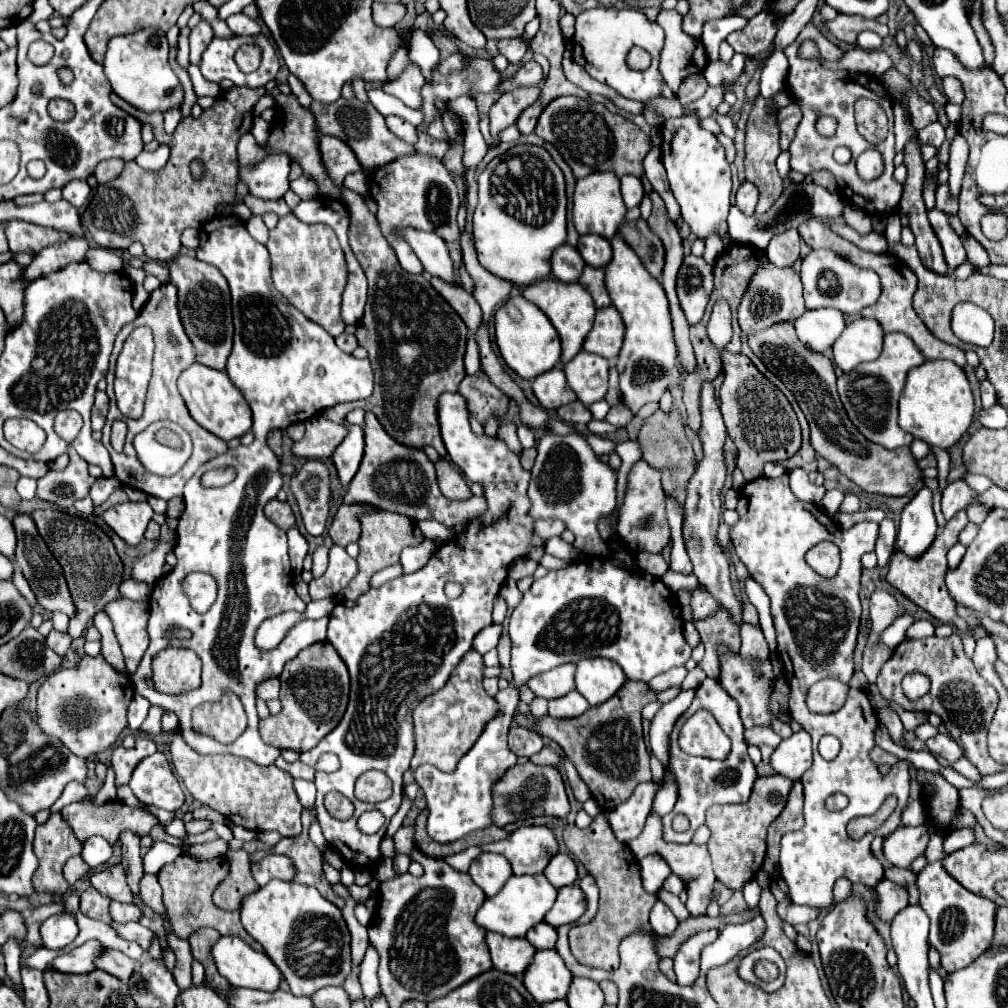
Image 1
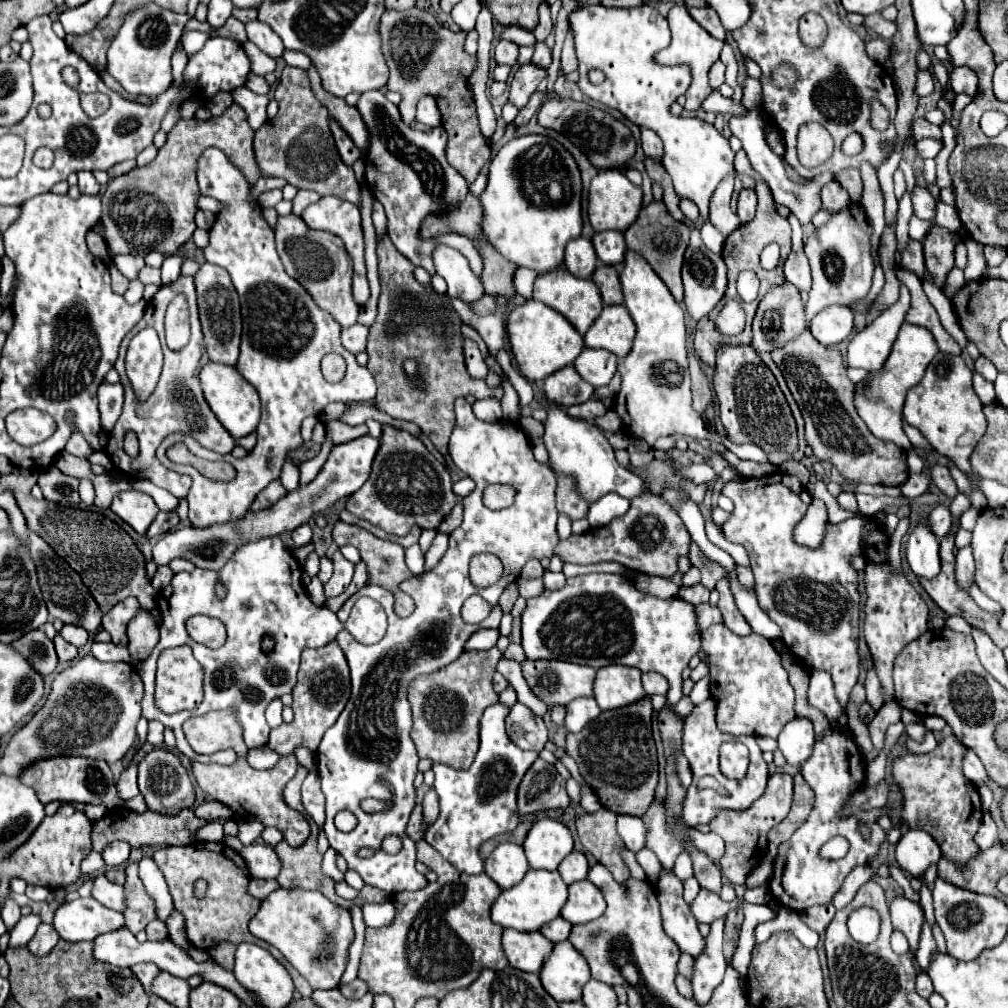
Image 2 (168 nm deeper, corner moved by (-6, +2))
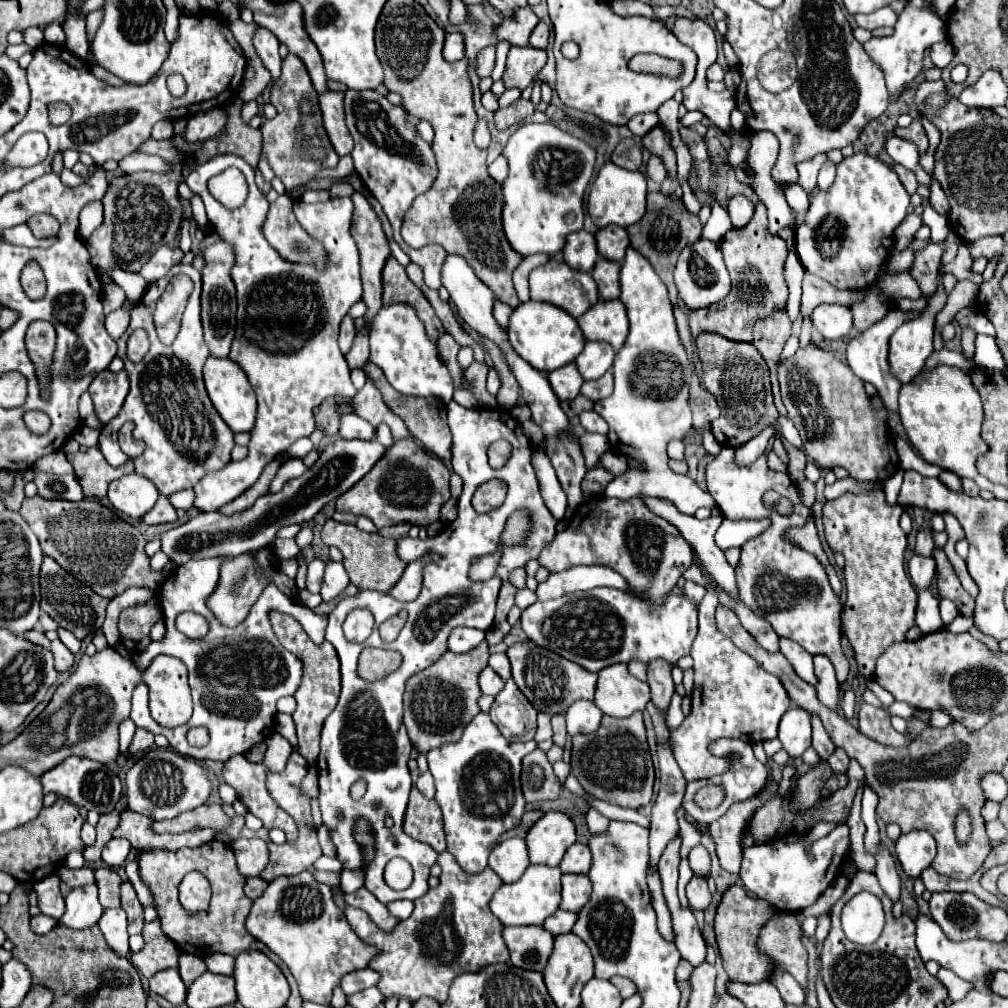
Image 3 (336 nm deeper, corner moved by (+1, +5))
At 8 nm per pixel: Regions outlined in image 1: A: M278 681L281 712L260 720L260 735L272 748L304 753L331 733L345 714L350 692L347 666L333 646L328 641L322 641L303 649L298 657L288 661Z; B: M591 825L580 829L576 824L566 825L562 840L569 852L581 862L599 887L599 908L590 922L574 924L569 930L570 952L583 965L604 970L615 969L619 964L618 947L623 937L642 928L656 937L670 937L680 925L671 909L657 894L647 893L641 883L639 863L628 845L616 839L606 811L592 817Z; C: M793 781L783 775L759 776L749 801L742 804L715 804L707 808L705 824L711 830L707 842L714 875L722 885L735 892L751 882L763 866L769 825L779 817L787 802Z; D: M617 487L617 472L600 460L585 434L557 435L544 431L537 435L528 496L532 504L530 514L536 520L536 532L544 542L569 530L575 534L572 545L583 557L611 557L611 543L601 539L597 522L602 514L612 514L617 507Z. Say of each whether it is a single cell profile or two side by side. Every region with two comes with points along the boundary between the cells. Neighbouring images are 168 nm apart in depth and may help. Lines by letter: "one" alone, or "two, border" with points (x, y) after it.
A: one
B: two, border (657, 897), (650, 908), (647, 918), (652, 931)
C: one
D: two, border (536, 520), (539, 518), (558, 517), (565, 524), (566, 529)

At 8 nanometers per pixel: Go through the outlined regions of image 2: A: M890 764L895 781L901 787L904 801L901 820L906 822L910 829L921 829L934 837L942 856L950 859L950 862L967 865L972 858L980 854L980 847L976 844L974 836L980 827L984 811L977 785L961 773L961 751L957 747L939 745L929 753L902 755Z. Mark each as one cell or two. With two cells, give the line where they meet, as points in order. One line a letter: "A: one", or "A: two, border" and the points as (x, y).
A: one

